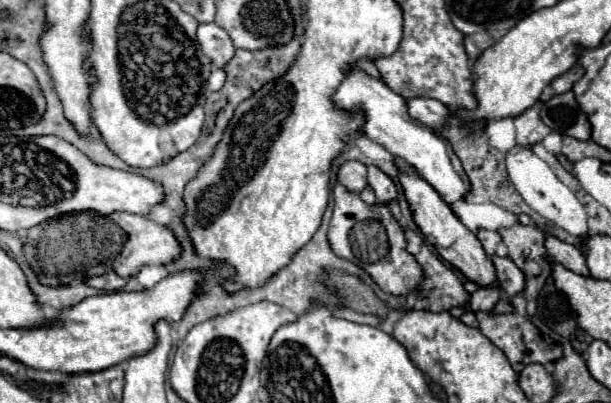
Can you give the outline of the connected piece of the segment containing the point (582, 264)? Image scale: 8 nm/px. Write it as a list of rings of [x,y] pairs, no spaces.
[[[547,237],[545,247],[547,247],[547,253],[549,253],[557,263],[561,263],[565,269],[569,269],[569,271],[573,271],[573,273],[577,273],[577,275],[589,277],[589,267],[587,267],[585,255],[583,255],[577,247],[567,245],[567,243],[559,241],[557,237]]]

